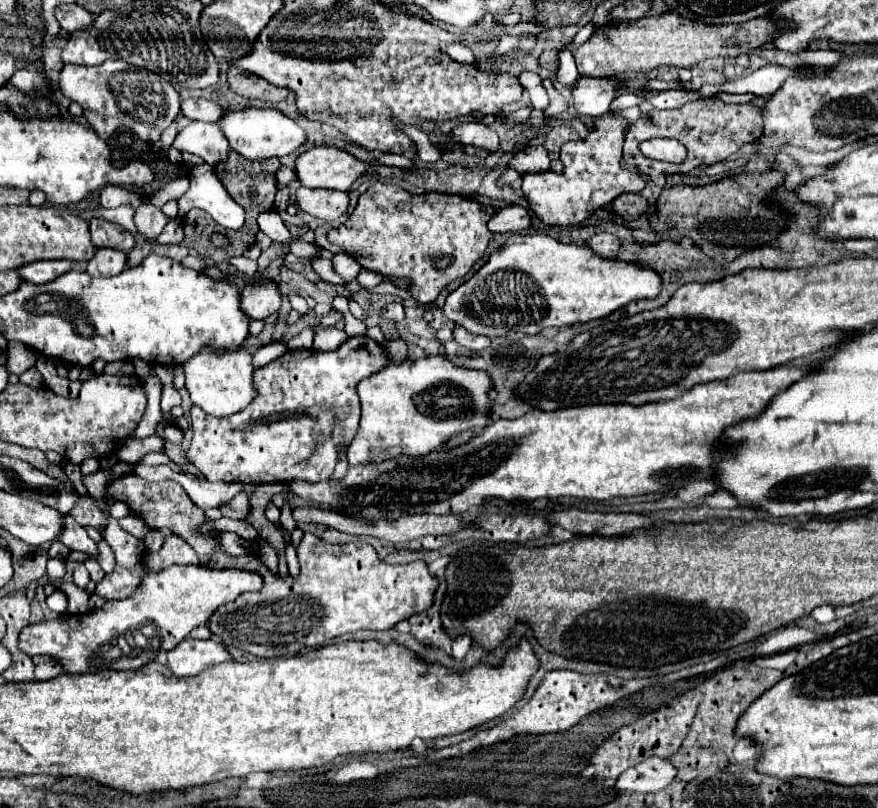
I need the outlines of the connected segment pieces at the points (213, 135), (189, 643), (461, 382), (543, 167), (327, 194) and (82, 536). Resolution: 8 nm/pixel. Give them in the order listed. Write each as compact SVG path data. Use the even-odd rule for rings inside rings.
M193 121L187 127L183 127L177 133L173 147L185 153L199 155L209 165L217 165L223 159L229 159L231 153L227 137L223 137L217 123L201 123L201 121Z
M185 639L175 649L167 651L167 667L177 677L197 675L203 669L219 665L229 659L231 655L227 653L227 649L215 639L205 639L205 641Z
M401 339L385 341L383 349L391 355L391 367L385 367L385 371L379 371L357 385L357 395L361 399L361 423L347 451L349 465L379 463L395 455L421 457L439 449L453 433L467 429L481 431L487 425L487 415L493 401L487 397L487 391L491 389L491 377L485 371L457 367L443 355L411 361L407 357L407 345Z
M527 145L515 155L515 159L511 159L509 165L523 175L533 171L549 171L549 151L545 145Z
M297 189L297 207L305 213L323 219L323 221L339 221L349 207L347 192L329 191L329 189Z
M65 515L63 523L67 523L67 527L63 527L63 537L59 537L59 541L75 551L87 551L87 553L91 553L91 557L97 557L95 541L89 539L87 531L75 521L75 517Z

